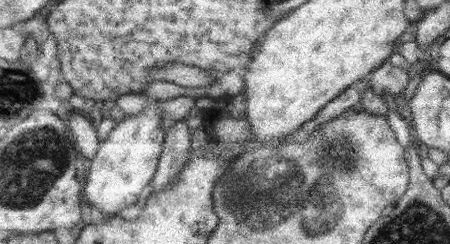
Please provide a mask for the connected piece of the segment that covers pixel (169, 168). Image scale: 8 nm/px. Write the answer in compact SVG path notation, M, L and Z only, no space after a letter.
M185 119L167 129L157 169L150 184L154 190L167 188L191 155L191 131Z

